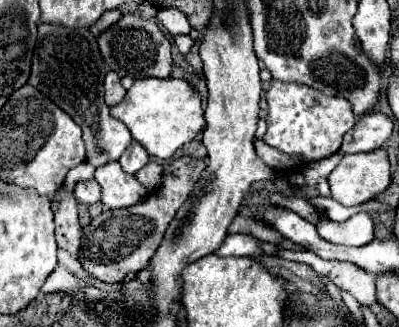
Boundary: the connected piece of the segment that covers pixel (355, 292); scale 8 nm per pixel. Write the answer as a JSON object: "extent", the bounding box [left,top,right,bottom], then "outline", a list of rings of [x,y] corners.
{"extent":[278,249,376,306],"outline":[[[280,249],[278,256],[312,266],[314,272],[330,278],[340,290],[346,290],[348,294],[352,294],[362,306],[370,306],[372,302],[376,302],[374,276],[370,276],[368,272],[362,272],[362,268],[354,268],[354,264],[344,264],[338,260],[322,260],[318,255],[306,250]]]}

